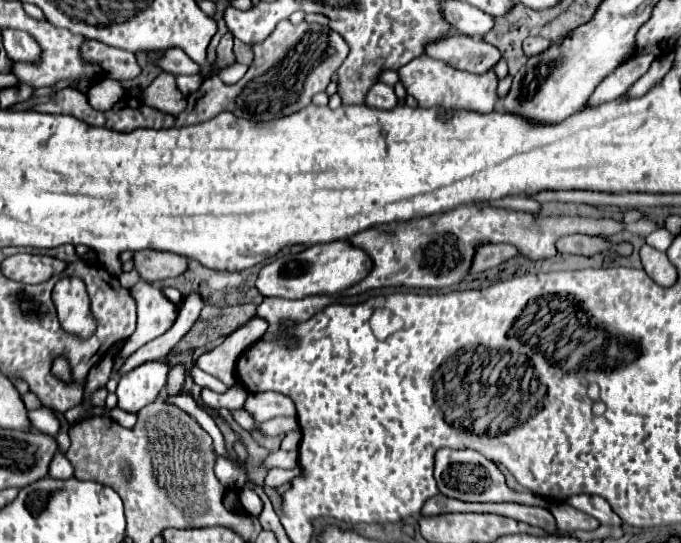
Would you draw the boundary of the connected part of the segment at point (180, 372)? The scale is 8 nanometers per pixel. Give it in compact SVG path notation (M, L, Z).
M176 363L170 373L168 373L168 381L166 381L166 387L164 387L164 393L170 397L178 395L178 389L184 387L184 379L188 377L188 369L184 363Z

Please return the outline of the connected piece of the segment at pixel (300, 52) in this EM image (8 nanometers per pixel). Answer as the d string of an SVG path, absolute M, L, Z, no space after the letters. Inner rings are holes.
M288 19L276 25L268 41L252 45L252 49L254 63L236 85L224 85L214 77L206 79L196 93L187 96L187 107L180 113L180 127L210 121L222 111L252 121L270 121L292 115L308 107L312 97L328 87L330 77L348 57L348 43L336 31L306 21L294 25Z

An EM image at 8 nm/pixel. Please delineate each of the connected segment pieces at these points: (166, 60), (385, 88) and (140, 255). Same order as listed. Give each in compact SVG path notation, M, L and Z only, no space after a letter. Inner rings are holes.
M180 49L168 51L168 53L158 61L158 65L160 65L164 71L172 73L172 75L176 75L176 73L178 73L178 75L200 75L200 67L198 67L192 59L188 59L186 53L180 51Z
M376 83L370 91L368 91L368 99L366 99L368 107L374 109L394 109L398 105L398 99L394 95L394 89L386 83Z
M152 249L136 251L132 261L134 261L134 269L148 283L176 277L186 271L186 263L188 263L188 259L184 257L176 257L172 253L156 253Z

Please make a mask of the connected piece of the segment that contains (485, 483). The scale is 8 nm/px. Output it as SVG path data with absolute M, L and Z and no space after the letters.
M440 449L436 453L436 467L434 467L434 479L438 481L438 489L442 495L462 501L518 501L518 503L530 503L530 499L544 499L538 493L526 491L526 495L516 495L508 489L502 471L480 455L478 451L454 451L454 449Z

